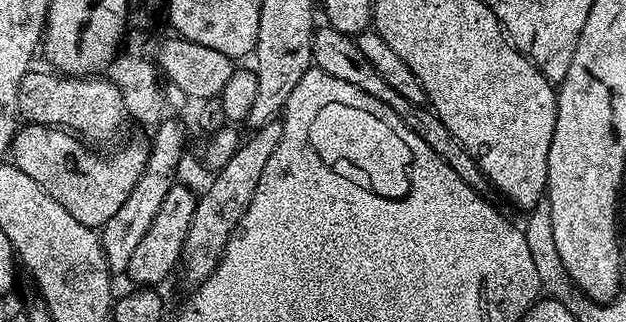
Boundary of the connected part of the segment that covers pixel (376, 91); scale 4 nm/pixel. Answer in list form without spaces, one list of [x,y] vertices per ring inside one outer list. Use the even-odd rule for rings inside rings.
[[[328,26],[318,27],[313,33],[313,63],[319,70],[331,74],[331,78],[351,82],[351,86],[359,86],[359,90],[363,90],[363,94],[371,94],[371,98],[379,98],[379,102],[383,102],[391,110],[395,110],[395,114],[399,114],[399,118],[404,124],[412,132],[419,134],[419,138],[423,138],[423,142],[427,142],[427,146],[431,146],[431,150],[435,150],[435,154],[439,154],[439,158],[443,162],[447,162],[447,166],[451,166],[451,170],[455,170],[455,174],[459,174],[459,178],[463,178],[463,182],[467,182],[467,186],[471,186],[479,193],[486,191],[485,175],[479,170],[475,158],[471,158],[471,154],[467,154],[467,150],[459,142],[459,138],[455,138],[455,134],[451,134],[451,130],[447,130],[447,126],[443,126],[443,122],[435,115],[432,108],[425,104],[407,102],[407,98],[403,98],[403,94],[391,90],[391,86],[387,86],[387,82],[383,82],[379,70],[375,70],[375,66],[371,66],[371,62],[367,62],[363,50],[357,48],[357,41],[354,37]]]

